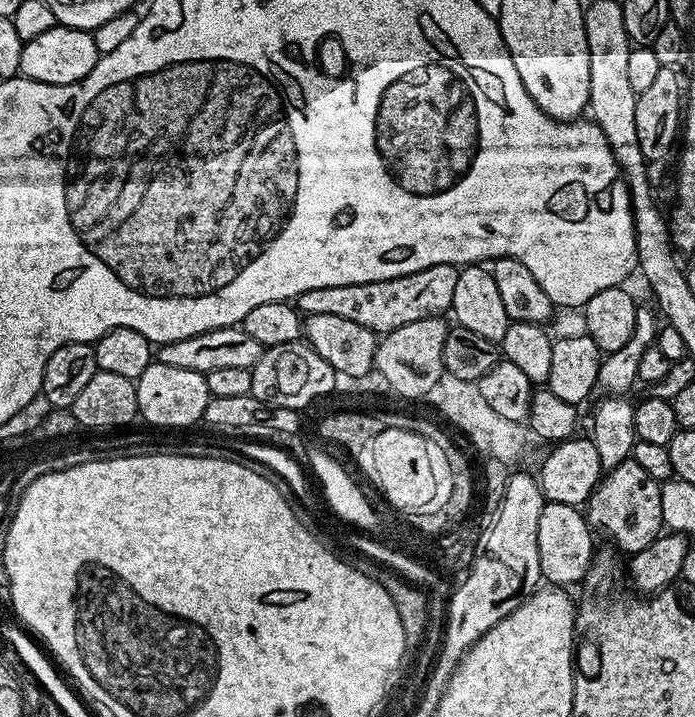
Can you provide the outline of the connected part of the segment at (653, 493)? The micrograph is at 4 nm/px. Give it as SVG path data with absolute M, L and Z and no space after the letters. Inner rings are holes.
M623 460L614 470L610 470L596 485L588 497L586 519L593 529L608 532L608 536L625 554L641 552L661 535L664 528L662 518L661 481L650 478L638 462Z

